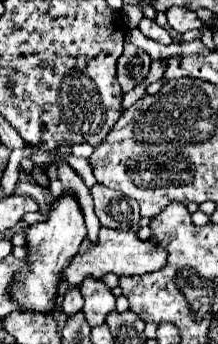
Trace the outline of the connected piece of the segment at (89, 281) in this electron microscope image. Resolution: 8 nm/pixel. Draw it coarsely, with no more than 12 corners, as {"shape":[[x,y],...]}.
{"shape":[[102,278],[80,284],[90,326],[104,322],[116,298]]}

